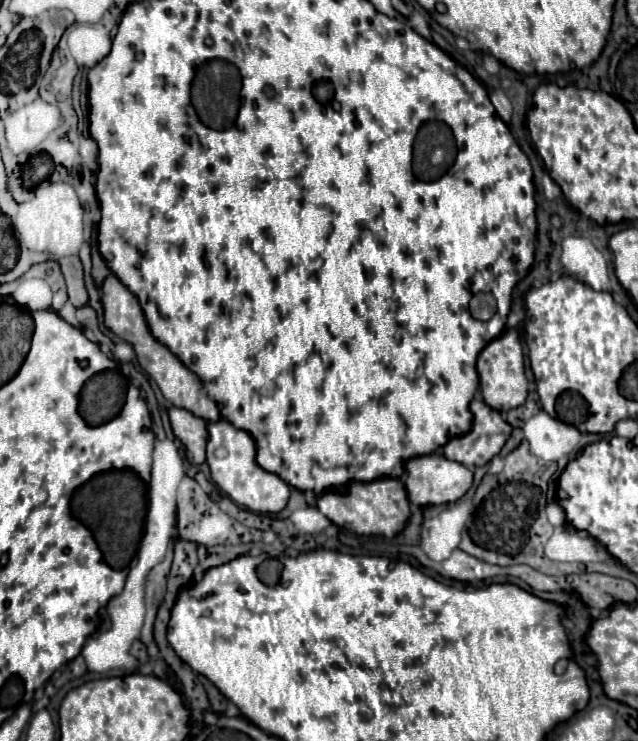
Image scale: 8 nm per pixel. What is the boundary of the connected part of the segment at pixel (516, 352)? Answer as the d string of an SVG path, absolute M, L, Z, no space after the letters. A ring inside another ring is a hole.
M505 330L499 338L495 338L493 342L489 342L483 352L479 354L479 360L477 360L477 372L479 372L479 388L481 388L481 394L483 394L483 400L507 414L509 410L521 406L527 398L527 378L525 378L525 362L523 362L523 348L521 348L521 342L519 342L519 332L517 330Z

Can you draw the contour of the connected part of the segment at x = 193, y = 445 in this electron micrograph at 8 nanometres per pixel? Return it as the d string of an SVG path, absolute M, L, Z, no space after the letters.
M169 408L169 420L175 436L183 442L193 462L203 464L207 446L207 422L183 408Z

